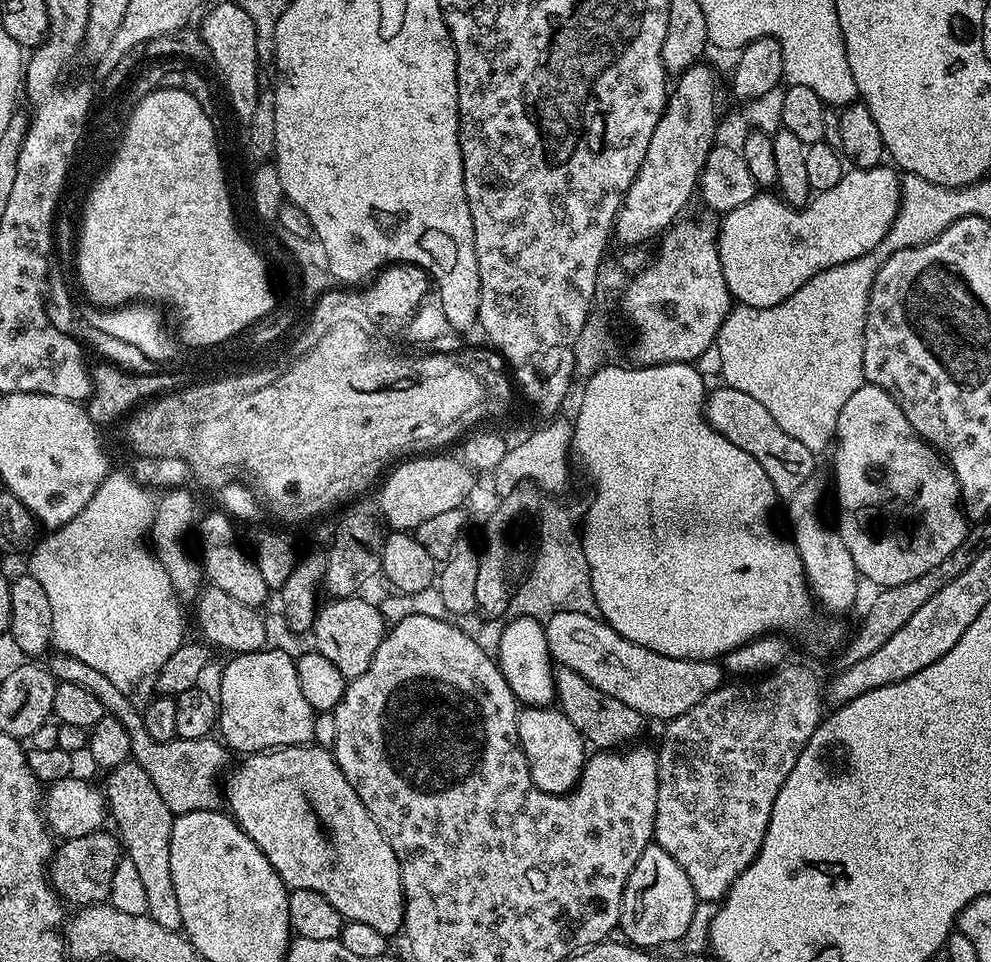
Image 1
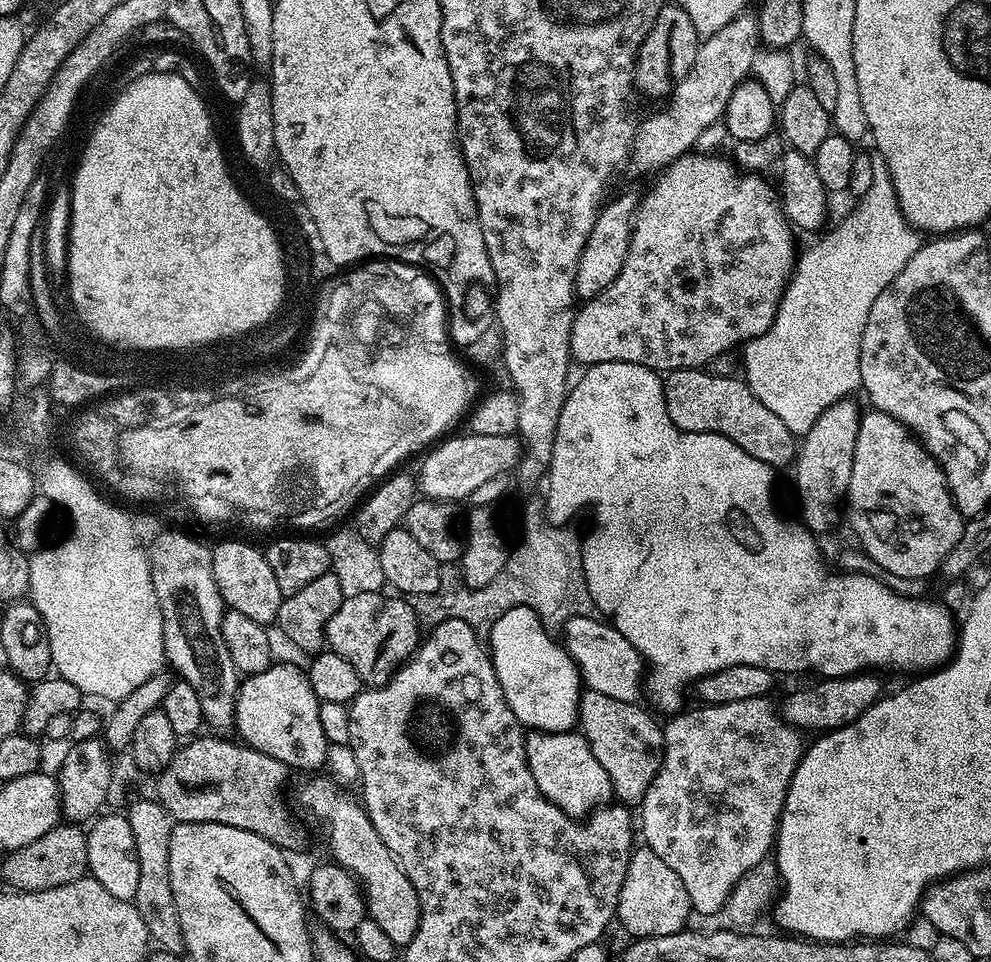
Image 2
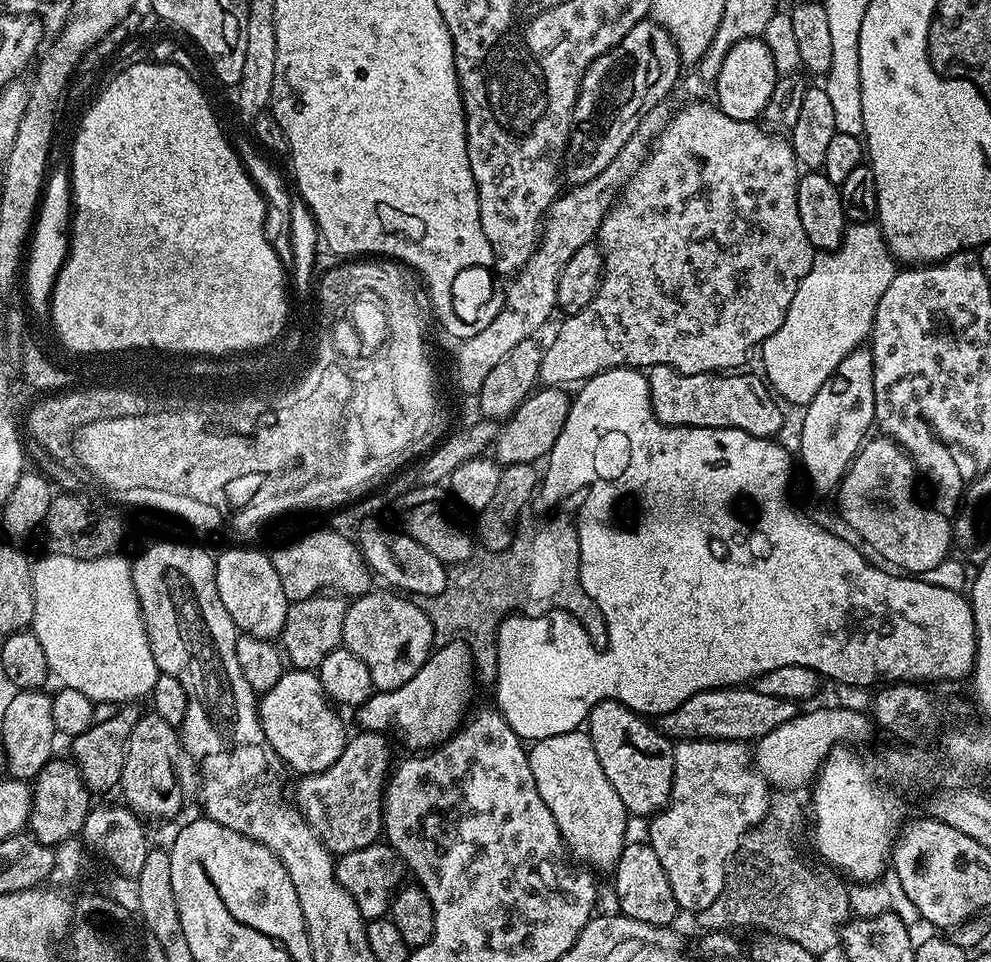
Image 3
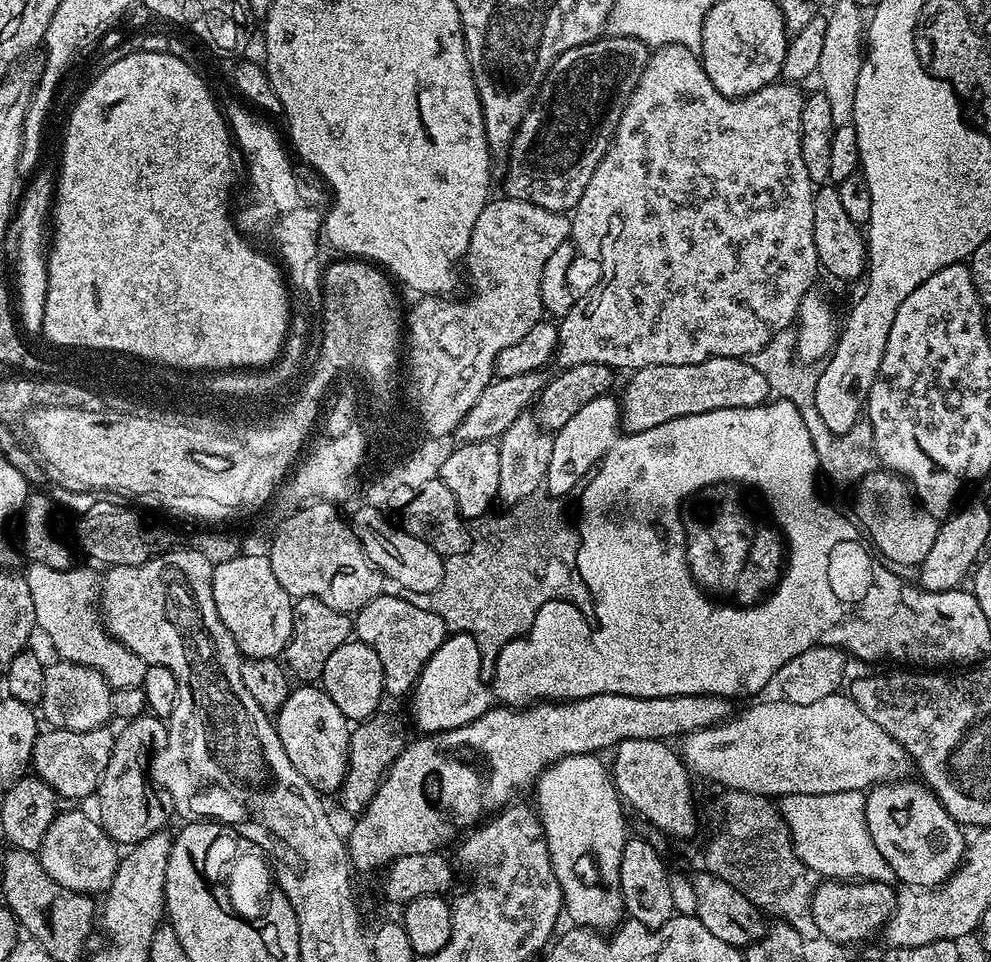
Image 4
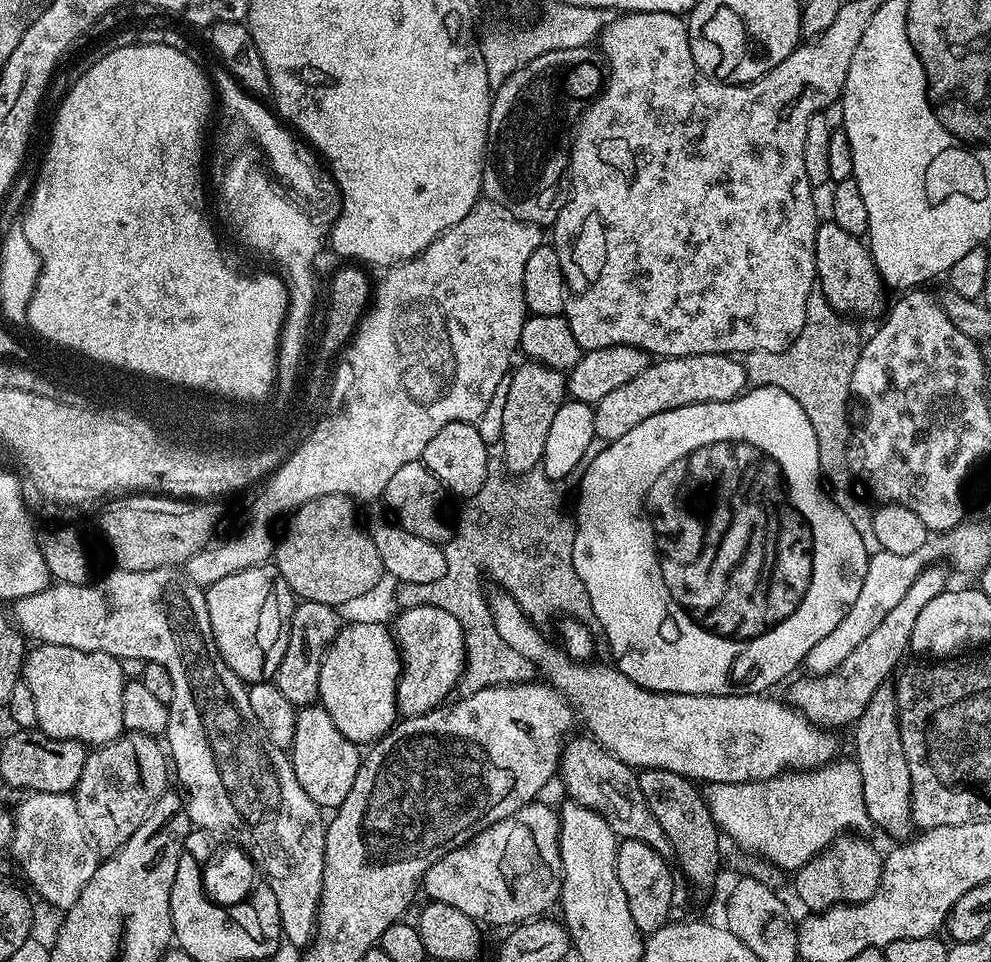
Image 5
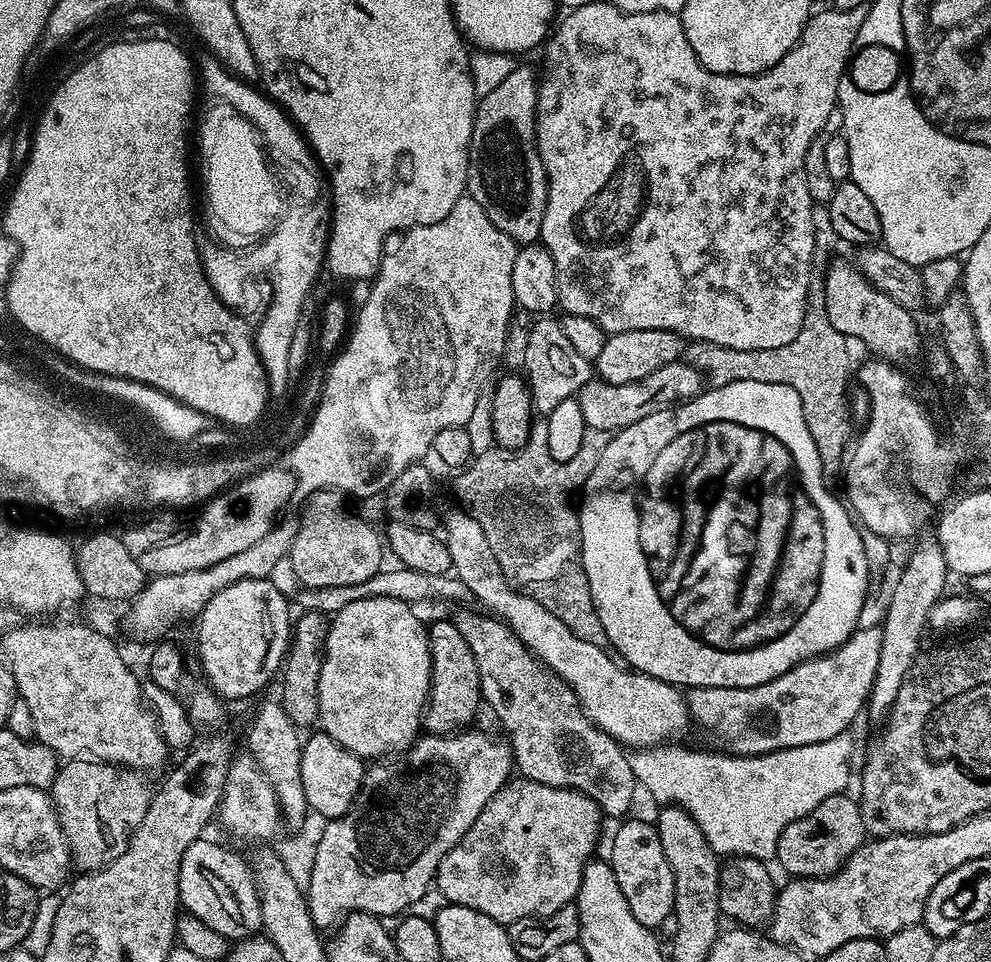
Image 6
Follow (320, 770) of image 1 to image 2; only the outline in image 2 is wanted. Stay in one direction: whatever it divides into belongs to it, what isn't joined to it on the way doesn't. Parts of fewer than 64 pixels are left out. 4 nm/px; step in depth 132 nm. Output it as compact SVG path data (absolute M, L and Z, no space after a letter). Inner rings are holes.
M324 774L313 775L316 776L313 780L297 790L297 802L320 823L320 832L328 839L328 852L332 855L329 857L359 880L367 919L378 922L397 946L406 946L418 934L420 921L420 899L410 878L406 878L394 854L386 850L386 842L378 838L378 830L374 830L374 822L370 822L363 803L320 775Z

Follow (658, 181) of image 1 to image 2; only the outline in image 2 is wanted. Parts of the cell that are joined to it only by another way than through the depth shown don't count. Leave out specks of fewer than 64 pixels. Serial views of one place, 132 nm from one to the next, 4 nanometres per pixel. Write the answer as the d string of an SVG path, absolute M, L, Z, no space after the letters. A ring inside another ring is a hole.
M624 192L621 196L614 197L609 204L607 201L596 215L594 230L590 230L590 238L586 240L576 271L576 294L581 301L593 300L602 294L602 290L606 290L606 286L610 286L610 282L614 282L614 278L618 278L618 274L622 274L640 202L639 195Z

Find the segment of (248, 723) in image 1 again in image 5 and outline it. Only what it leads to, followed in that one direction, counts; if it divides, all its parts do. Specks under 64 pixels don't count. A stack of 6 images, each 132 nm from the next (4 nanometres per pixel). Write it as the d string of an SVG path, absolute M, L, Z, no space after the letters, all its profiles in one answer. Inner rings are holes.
M319 706L301 708L296 713L294 738L290 749L292 769L298 778L298 786L310 794L310 798L321 810L335 810L342 802L346 802L346 794L354 786L354 778L360 769L361 749L334 722L330 722L330 714Z

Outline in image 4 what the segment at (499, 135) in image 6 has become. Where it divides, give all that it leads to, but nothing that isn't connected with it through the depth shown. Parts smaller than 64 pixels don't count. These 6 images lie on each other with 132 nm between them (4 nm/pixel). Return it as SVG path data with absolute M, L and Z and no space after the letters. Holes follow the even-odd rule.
M611 34L601 35L598 40L563 52L544 75L548 93L545 96L543 93L525 111L518 130L512 135L512 143L508 145L506 153L508 169L504 172L504 188L508 192L505 193L511 199L542 206L542 210L571 213L582 198L582 190L586 190L594 170L598 170L598 162L602 162L612 144L618 122L628 105L630 94L638 86L649 55L649 45L643 44L638 38Z

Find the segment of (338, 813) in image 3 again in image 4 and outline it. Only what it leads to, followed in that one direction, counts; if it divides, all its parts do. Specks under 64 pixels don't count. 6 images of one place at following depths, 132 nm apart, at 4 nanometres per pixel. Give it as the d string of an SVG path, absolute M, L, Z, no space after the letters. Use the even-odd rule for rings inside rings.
M377 711L367 719L359 721L349 733L347 772L338 799L343 808L352 812L351 814L358 814L364 810L370 798L377 792L389 765L396 760L397 754L408 741L403 722L396 715L384 711Z

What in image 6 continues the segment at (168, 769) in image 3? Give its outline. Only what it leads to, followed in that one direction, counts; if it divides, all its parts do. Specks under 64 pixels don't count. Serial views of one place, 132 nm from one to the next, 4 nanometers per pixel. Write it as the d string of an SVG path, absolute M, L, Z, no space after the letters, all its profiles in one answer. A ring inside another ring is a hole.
M68 760L57 767L56 777L54 778L54 782L50 789L52 805L56 808L56 816L60 820L60 825L64 831L64 837L68 843L71 863L75 865L75 867L77 864L77 866L80 867L79 871L81 873L99 872L100 869L105 868L110 862L114 862L114 858L118 858L128 849L128 843L132 837L133 830L140 825L142 818L146 818L146 810L148 809L148 801L150 799L150 787L148 788L147 782L140 776L143 775L141 775L139 771L125 768L118 764L101 762L99 760Z

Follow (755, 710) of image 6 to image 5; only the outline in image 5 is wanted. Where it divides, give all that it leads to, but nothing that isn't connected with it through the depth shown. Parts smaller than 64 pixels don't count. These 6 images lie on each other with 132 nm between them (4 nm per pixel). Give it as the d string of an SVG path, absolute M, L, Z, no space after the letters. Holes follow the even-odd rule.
M929 566L917 574L910 590L906 590L906 595L897 604L888 608L886 618L878 622L878 626L835 670L824 676L808 674L805 675L805 680L793 679L787 685L789 686L787 703L803 714L806 719L811 720L813 724L819 724L822 728L840 730L843 724L855 725L862 710L866 710L866 702L870 702L870 698L874 696L874 690L897 671L896 663L903 658L904 651L908 648L908 639L911 638L920 615L923 612L925 615L932 600L938 598L938 594L942 594L949 587L949 569L940 567L944 566Z

